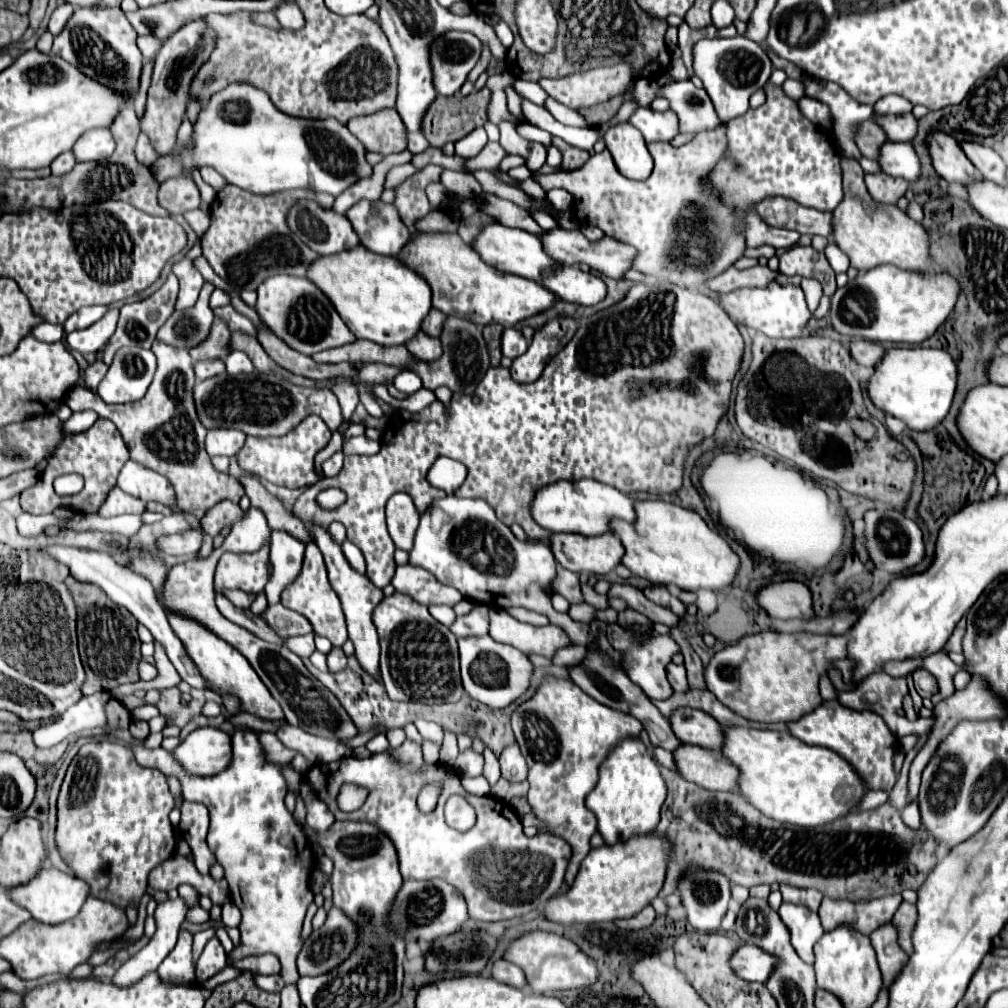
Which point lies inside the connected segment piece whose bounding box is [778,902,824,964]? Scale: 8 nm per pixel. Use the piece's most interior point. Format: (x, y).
(804, 925)

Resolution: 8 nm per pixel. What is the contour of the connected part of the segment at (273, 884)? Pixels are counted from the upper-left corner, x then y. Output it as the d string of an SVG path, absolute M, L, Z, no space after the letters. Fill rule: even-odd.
M128 730L116 732L124 742L132 742L135 760L141 766L158 768L166 776L176 776L182 784L184 800L202 802L210 810L208 846L216 854L230 884L230 900L240 908L242 946L230 952L230 958L258 956L272 952L282 962L282 978L292 984L300 978L296 970L296 956L302 948L300 932L308 904L314 900L308 890L310 876L310 848L302 828L284 806L288 784L284 778L284 764L266 760L258 736L252 730L236 730L232 736L232 762L216 776L188 776L164 748L144 748ZM264 830L264 850L262 850Z

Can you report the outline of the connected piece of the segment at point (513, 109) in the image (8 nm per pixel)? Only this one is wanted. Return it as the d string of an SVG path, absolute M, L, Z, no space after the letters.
M507 86L505 92L507 94L507 104L510 113L520 122L526 122L521 109L521 97L512 86Z

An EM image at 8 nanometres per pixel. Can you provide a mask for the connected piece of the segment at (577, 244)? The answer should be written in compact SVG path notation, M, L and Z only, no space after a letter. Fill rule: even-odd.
M554 228L542 236L542 244L544 244L544 250L552 258L556 258L558 262L562 262L566 266L578 266L580 262L586 262L592 270L598 270L604 276L616 278L616 280L622 280L624 272L628 272L632 268L632 262L636 258L636 250L632 250L632 246L626 246L624 242L618 242L614 238L608 238L608 236L604 236L598 242L590 242L584 238L584 234L580 230Z

